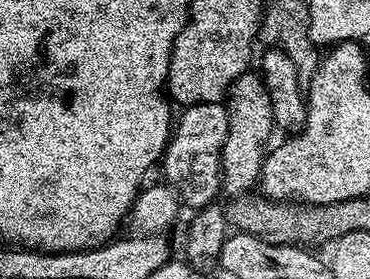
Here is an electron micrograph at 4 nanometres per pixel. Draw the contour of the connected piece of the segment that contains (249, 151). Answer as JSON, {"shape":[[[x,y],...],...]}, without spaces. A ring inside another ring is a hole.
{"shape":[[[258,72],[242,73],[232,83],[231,91],[225,98],[225,108],[227,111],[227,134],[223,148],[223,183],[221,189],[224,194],[227,193],[228,198],[233,198],[246,194],[248,191],[254,190],[251,188],[256,188],[259,185],[259,175],[263,172],[263,159],[267,156],[269,146],[272,144],[271,132],[276,132],[277,126],[273,119],[273,107],[269,103],[269,91]]]}

